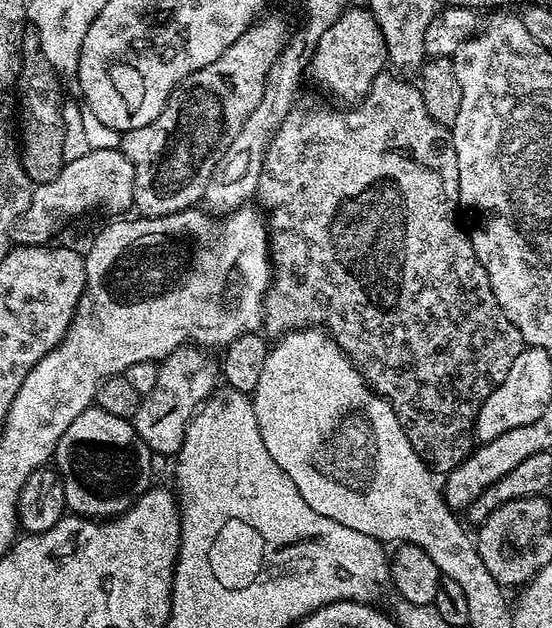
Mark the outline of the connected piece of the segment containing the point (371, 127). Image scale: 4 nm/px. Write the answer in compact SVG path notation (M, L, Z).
M381 74L374 78L369 92L359 103L344 109L345 112L335 112L332 108L312 108L309 112L293 110L282 121L267 149L264 172L272 176L272 194L280 201L280 212L288 219L286 230L294 234L295 239L283 239L275 245L274 252L280 255L280 261L275 261L271 287L264 296L262 328L272 338L309 326L323 326L327 329L345 356L360 369L369 386L392 405L414 450L425 464L437 473L447 474L453 472L473 451L472 436L478 424L480 409L506 378L506 374L510 374L514 358L518 358L526 345L518 326L514 326L514 322L506 318L502 306L498 306L498 298L494 298L490 278L482 262L478 262L469 233L465 229L463 232L456 221L456 212L460 208L458 158L454 154L449 129L430 118L430 110L426 110L422 102L419 87L415 83L407 84L396 76Z

